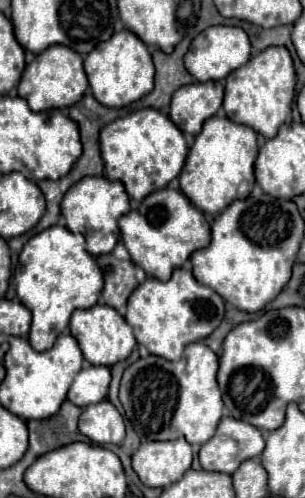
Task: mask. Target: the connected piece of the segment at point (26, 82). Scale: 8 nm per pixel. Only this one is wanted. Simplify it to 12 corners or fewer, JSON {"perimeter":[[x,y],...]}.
{"perimeter":[[53,45],[19,83],[31,111],[81,101],[87,77],[79,53]]}

